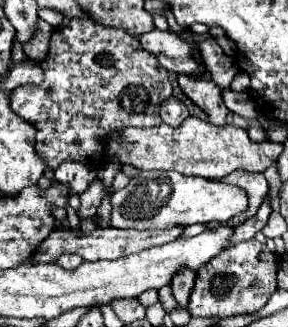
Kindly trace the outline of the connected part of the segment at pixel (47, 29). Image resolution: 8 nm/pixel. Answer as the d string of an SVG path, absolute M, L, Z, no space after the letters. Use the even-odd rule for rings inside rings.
M41 19L36 25L33 38L23 44L23 50L29 59L40 61L47 58L53 27Z

